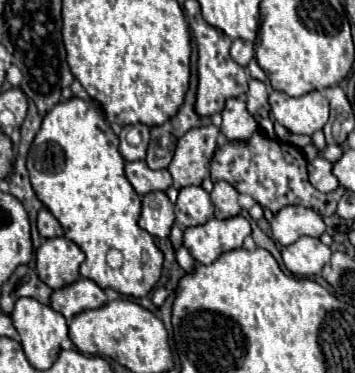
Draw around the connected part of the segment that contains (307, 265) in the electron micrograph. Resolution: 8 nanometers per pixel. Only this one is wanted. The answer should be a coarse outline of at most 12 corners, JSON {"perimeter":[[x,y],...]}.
{"perimeter":[[302,236],[282,250],[288,272],[318,274],[332,250],[320,238]]}

